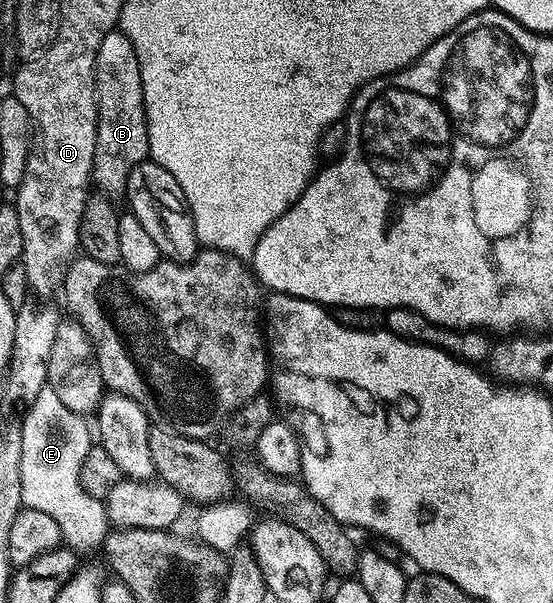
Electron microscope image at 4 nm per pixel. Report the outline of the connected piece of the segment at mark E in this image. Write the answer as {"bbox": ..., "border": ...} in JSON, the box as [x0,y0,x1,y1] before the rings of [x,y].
{"bbox":[21,386,111,553],"border":[[[46,386],[39,393],[39,397],[35,397],[28,404],[29,412],[25,415],[25,423],[23,422],[23,430],[21,432],[21,436],[23,437],[23,461],[21,462],[21,493],[22,496],[29,497],[29,495],[33,495],[33,499],[31,499],[31,506],[35,509],[39,509],[43,513],[47,513],[47,517],[55,517],[55,521],[59,525],[59,529],[61,530],[61,538],[64,540],[66,544],[71,545],[72,550],[77,553],[82,553],[81,551],[93,551],[102,546],[104,544],[106,537],[109,536],[111,526],[109,524],[108,515],[105,512],[105,504],[100,499],[96,499],[95,497],[91,497],[91,493],[83,493],[83,485],[79,485],[79,465],[83,461],[83,457],[87,457],[87,453],[89,452],[91,446],[91,440],[89,440],[89,435],[91,439],[91,427],[89,427],[84,418],[80,415],[76,415],[74,411],[71,409],[67,409],[67,405],[63,405],[63,401],[59,401],[59,393],[55,393],[55,389],[51,386]]]}

